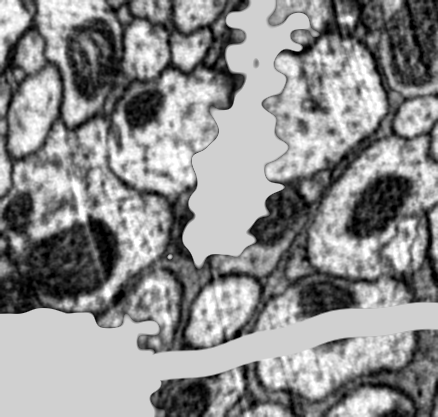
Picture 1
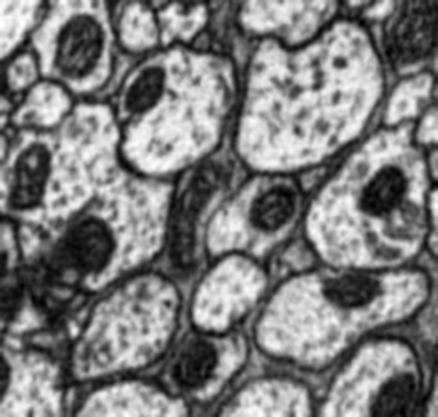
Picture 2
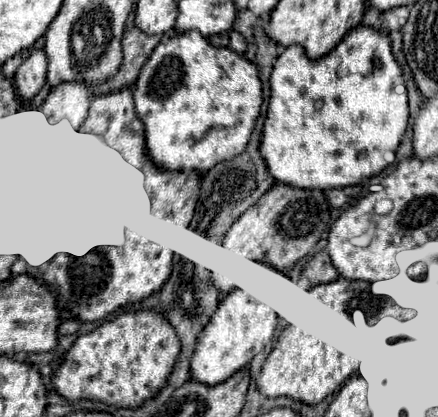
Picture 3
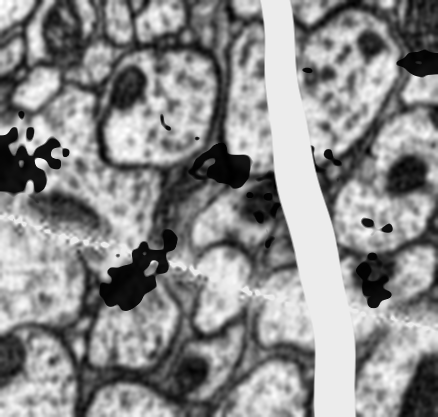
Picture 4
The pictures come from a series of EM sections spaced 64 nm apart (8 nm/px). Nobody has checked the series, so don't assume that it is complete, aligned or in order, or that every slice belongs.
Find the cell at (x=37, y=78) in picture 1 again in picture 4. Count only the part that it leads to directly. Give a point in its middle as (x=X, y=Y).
(x=43, y=84)

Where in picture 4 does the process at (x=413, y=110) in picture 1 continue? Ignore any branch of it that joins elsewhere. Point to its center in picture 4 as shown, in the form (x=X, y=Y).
(x=427, y=83)

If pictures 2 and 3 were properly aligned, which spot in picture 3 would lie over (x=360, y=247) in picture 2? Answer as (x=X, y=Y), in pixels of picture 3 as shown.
(x=374, y=264)

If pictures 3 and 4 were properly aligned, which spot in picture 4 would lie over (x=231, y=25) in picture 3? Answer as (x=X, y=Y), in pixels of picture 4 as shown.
(x=179, y=26)

